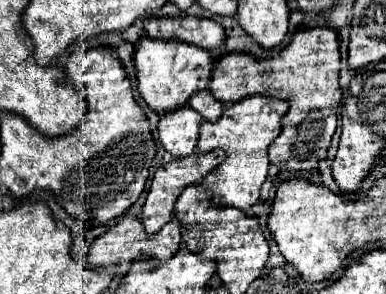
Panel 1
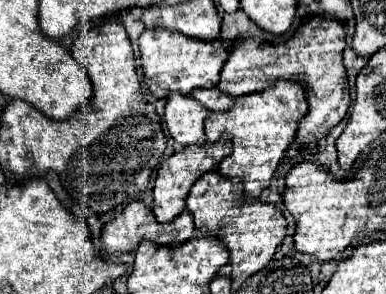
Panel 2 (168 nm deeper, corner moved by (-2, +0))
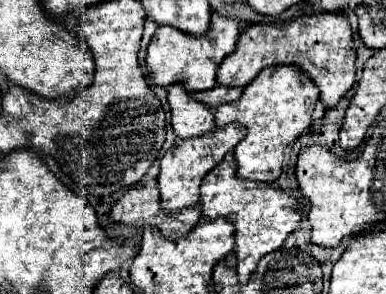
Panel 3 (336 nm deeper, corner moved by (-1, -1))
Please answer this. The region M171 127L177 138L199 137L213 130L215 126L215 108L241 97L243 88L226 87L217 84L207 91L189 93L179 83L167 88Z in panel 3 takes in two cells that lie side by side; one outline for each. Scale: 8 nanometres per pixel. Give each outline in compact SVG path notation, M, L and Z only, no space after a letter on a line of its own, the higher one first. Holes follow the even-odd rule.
M179 83L167 88L171 127L177 138L199 137L213 130L215 126L215 108L200 103Z
M217 84L212 89L207 91L195 91L191 93L192 97L200 103L209 105L210 108L218 108L218 106L231 101L236 101L241 97L243 88L226 87L225 85Z

